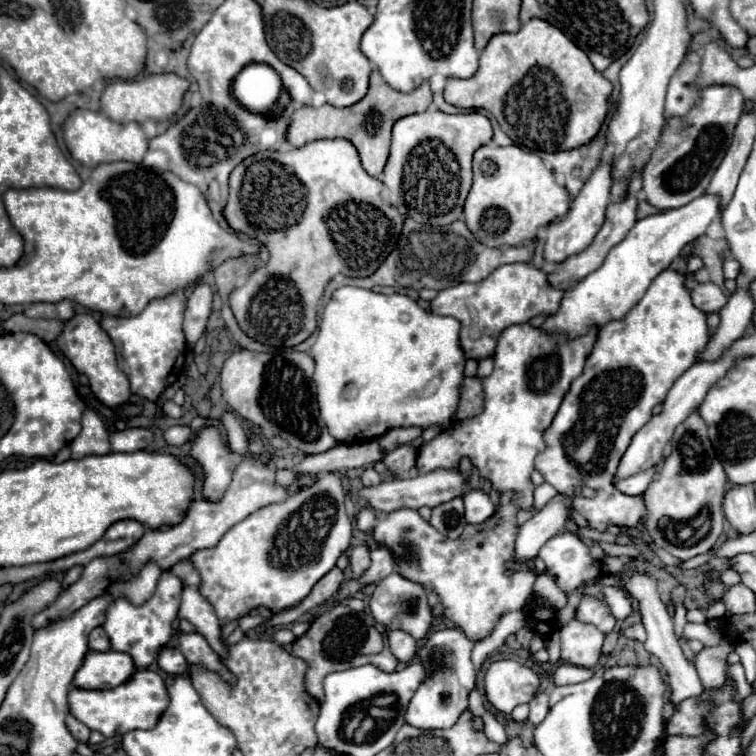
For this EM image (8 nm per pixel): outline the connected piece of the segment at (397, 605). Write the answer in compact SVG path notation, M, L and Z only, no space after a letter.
M391 573L377 583L377 587L369 599L369 609L371 609L371 615L379 623L383 623L387 629L403 629L413 639L425 639L427 631L431 627L431 609L427 603L425 589L415 581L401 577L399 573Z

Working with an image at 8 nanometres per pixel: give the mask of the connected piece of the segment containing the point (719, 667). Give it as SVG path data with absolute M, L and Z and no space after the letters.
M723 637L719 647L705 647L697 659L695 659L695 667L697 673L703 681L705 691L707 689L719 689L719 685L723 685L725 675L727 675L727 665L725 665L725 657L727 653L731 653L735 649L735 645Z

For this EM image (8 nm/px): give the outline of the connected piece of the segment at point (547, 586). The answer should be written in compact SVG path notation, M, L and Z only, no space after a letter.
M541 573L541 575L537 577L537 581L535 581L535 593L529 597L527 605L523 607L523 613L529 611L529 603L531 603L535 597L539 597L543 603L555 607L557 611L559 611L561 607L565 607L565 603L567 603L567 595L557 587L555 579L549 577L549 575L545 575L545 573Z

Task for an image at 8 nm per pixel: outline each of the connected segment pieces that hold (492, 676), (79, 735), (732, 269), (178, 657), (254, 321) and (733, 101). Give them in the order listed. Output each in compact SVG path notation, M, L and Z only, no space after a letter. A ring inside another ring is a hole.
M511 659L495 661L485 675L487 701L501 713L511 713L513 707L529 703L539 689L539 675Z
M71 713L67 715L67 729L71 731L71 735L73 735L77 741L83 741L83 743L89 739L89 733L91 733L91 731L89 731L81 721L77 721Z
M731 255L723 257L723 275L725 279L735 279L739 275L739 263Z
M163 647L157 659L157 665L169 675L183 675L187 669L187 661L177 647Z
M291 101L284 112L276 118L267 119L267 117L261 114L261 117L263 117L263 131L261 131L261 134L263 134L263 136L271 136L271 149L259 151L259 153L255 153L255 155L251 155L251 157L243 159L243 161L231 171L231 177L229 177L229 199L227 199L227 205L223 207L223 215L225 215L227 223L229 223L235 231L247 233L249 237L257 239L259 243L263 243L263 245L269 249L269 261L267 261L267 265L261 267L261 269L257 269L257 271L253 271L243 287L231 291L231 295L229 295L229 305L231 305L231 309L233 309L233 315L235 315L235 319L237 319L239 327L241 327L249 337L253 337L253 339L257 339L257 341L261 341L261 343L265 343L265 345L271 345L271 347L295 347L295 345L299 345L301 341L305 341L305 339L315 331L315 327L317 327L317 301L319 301L319 297L323 295L323 289L325 289L325 285L329 283L329 279L331 279L333 275L337 275L337 273L343 273L343 275L347 275L347 277L369 277L371 273L375 273L375 269L385 261L385 257L387 257L387 255L393 251L393 247L397 245L397 237L399 237L401 227L403 227L403 215L401 215L401 211L383 201L383 197L381 197L383 183L381 183L377 177L371 177L371 175L361 167L359 153L357 153L355 145L351 145L351 141L347 141L347 139L319 139L319 141L311 141L311 143L307 143L307 145L303 145L303 147L293 147L293 145L291 145L289 149L283 149L283 145L289 143L289 141L287 141L287 129L289 129L289 125L291 125L291 115L293 115L299 107L305 107L305 105L301 105L301 103L297 103L297 101ZM331 211L337 211L337 241L333 239L331 229L329 229L329 223L327 223L327 221L329 221L327 215L329 215Z
M709 85L701 91L701 101L685 115L669 119L663 127L661 143L643 169L643 189L647 201L657 209L677 209L701 197L731 145L735 125L743 113L745 99L733 85Z

